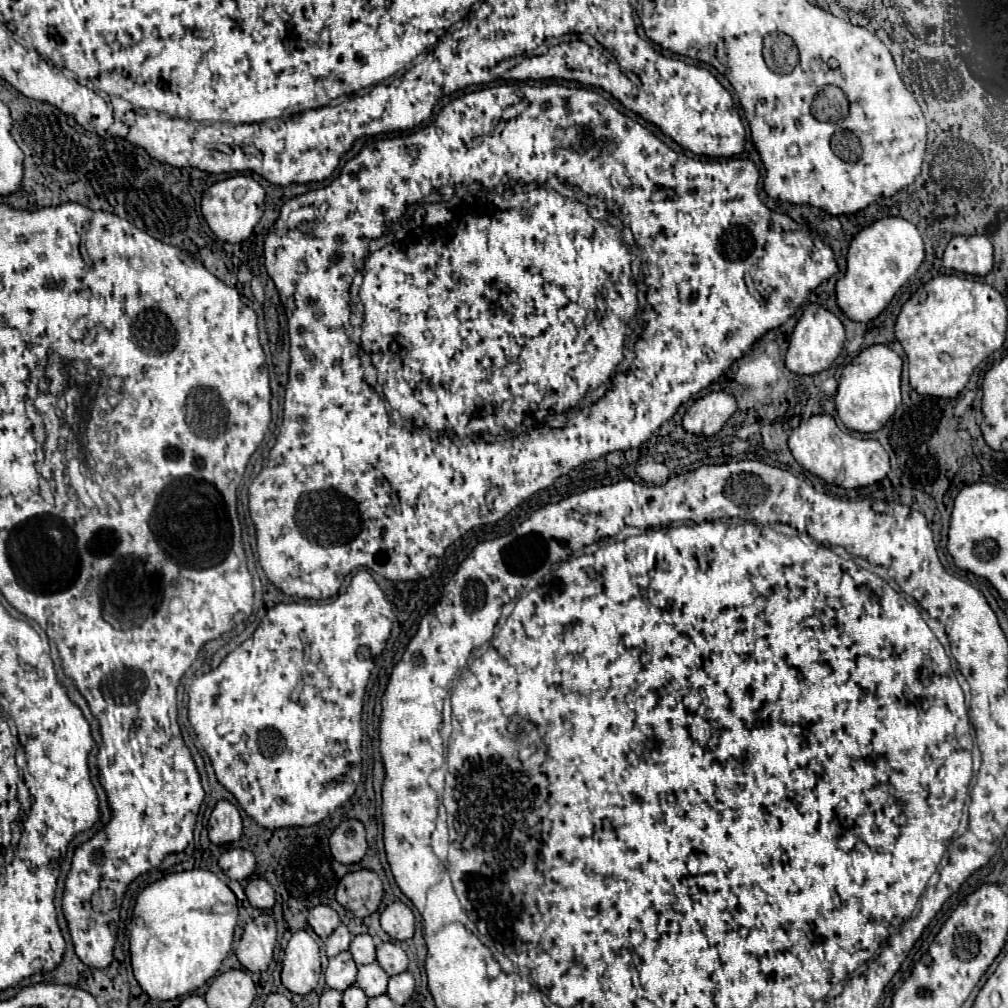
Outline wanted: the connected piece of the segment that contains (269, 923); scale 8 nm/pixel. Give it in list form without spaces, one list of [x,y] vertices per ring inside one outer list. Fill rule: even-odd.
[[[261,914],[245,926],[237,948],[237,958],[249,972],[263,972],[273,960],[276,942],[275,920],[267,914]]]

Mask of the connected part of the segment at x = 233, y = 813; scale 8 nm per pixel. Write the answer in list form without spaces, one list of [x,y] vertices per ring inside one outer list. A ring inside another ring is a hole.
[[[229,800],[217,802],[209,816],[209,840],[217,846],[237,842],[241,838],[241,816]]]

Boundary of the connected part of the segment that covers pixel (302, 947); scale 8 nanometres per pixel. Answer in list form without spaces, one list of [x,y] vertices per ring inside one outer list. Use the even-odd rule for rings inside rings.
[[[305,930],[295,932],[285,948],[283,986],[295,994],[309,994],[317,986],[319,974],[319,944]]]

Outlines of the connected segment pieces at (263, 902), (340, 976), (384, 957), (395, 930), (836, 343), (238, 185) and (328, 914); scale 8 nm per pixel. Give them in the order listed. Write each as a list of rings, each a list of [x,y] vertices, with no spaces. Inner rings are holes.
[[[251,880],[249,886],[245,888],[245,894],[253,908],[267,910],[267,908],[273,908],[275,904],[275,892],[267,880]]]
[[[341,952],[335,958],[329,958],[329,966],[325,970],[325,980],[327,986],[339,992],[345,992],[345,988],[349,988],[357,978],[357,966],[351,958],[349,952]]]
[[[383,942],[377,948],[377,962],[389,976],[395,976],[407,970],[407,954],[395,942]]]
[[[395,900],[383,910],[381,928],[393,940],[409,940],[413,938],[413,932],[415,932],[415,916],[407,904]]]
[[[809,304],[803,312],[803,316],[799,318],[793,336],[789,340],[787,356],[785,356],[785,366],[799,376],[811,376],[811,374],[819,374],[823,370],[827,370],[835,358],[841,354],[843,350],[843,342],[845,342],[845,328],[841,324],[839,318],[835,318],[835,314],[831,314],[829,310],[821,308],[819,304]]]
[[[235,174],[221,182],[215,182],[203,192],[201,198],[201,214],[207,220],[209,228],[219,240],[231,244],[243,242],[251,236],[263,210],[265,210],[265,190],[251,176],[243,176],[243,174]]]
[[[319,904],[309,910],[309,926],[319,938],[327,938],[339,926],[339,916],[331,906]]]

